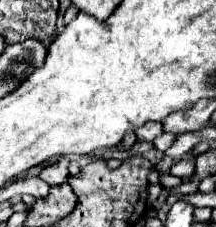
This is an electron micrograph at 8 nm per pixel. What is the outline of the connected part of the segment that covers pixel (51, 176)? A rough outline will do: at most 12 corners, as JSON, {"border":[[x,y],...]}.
{"border":[[69,159],[47,165],[39,173],[49,185],[61,185],[69,177]]}

